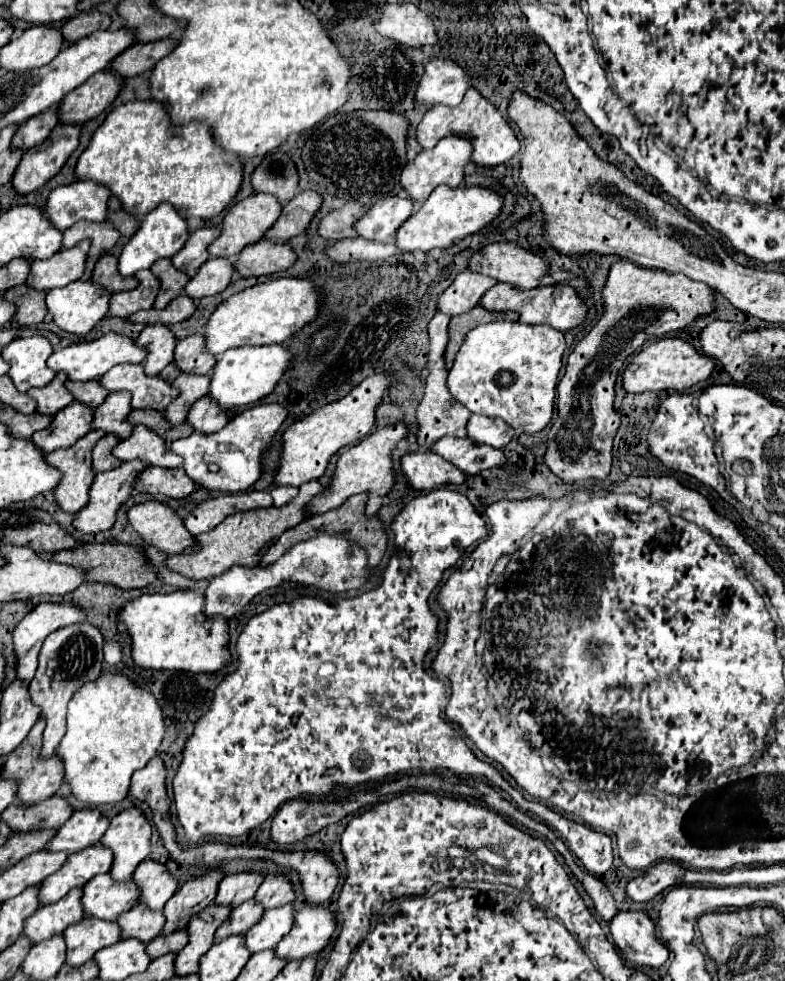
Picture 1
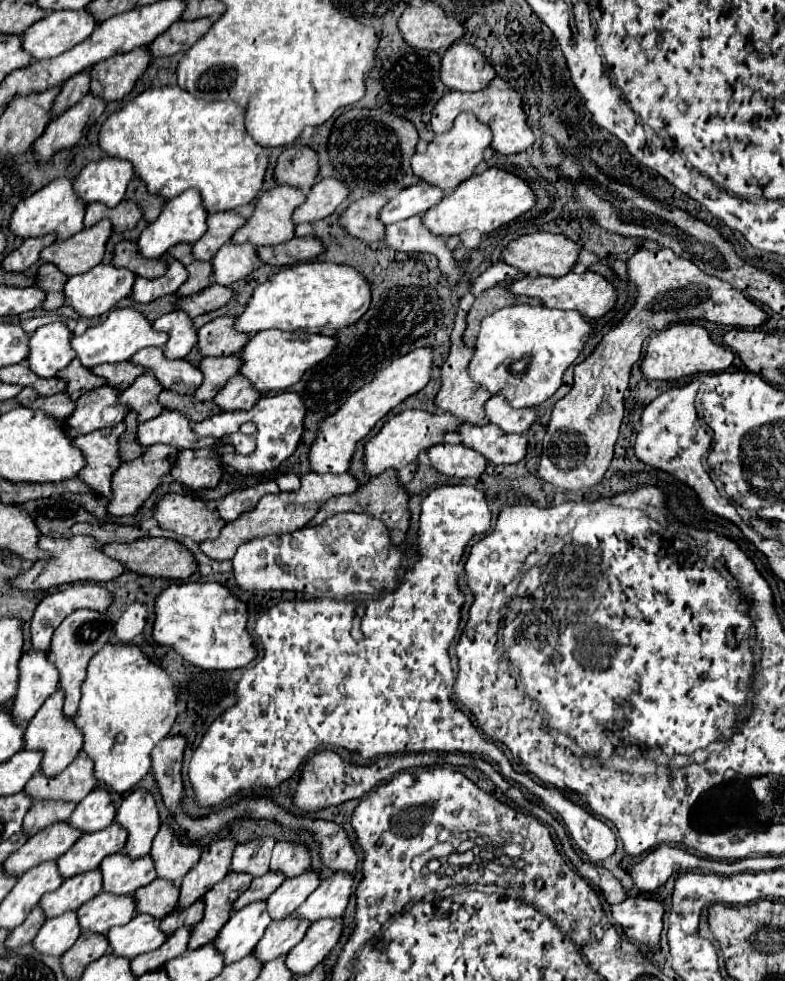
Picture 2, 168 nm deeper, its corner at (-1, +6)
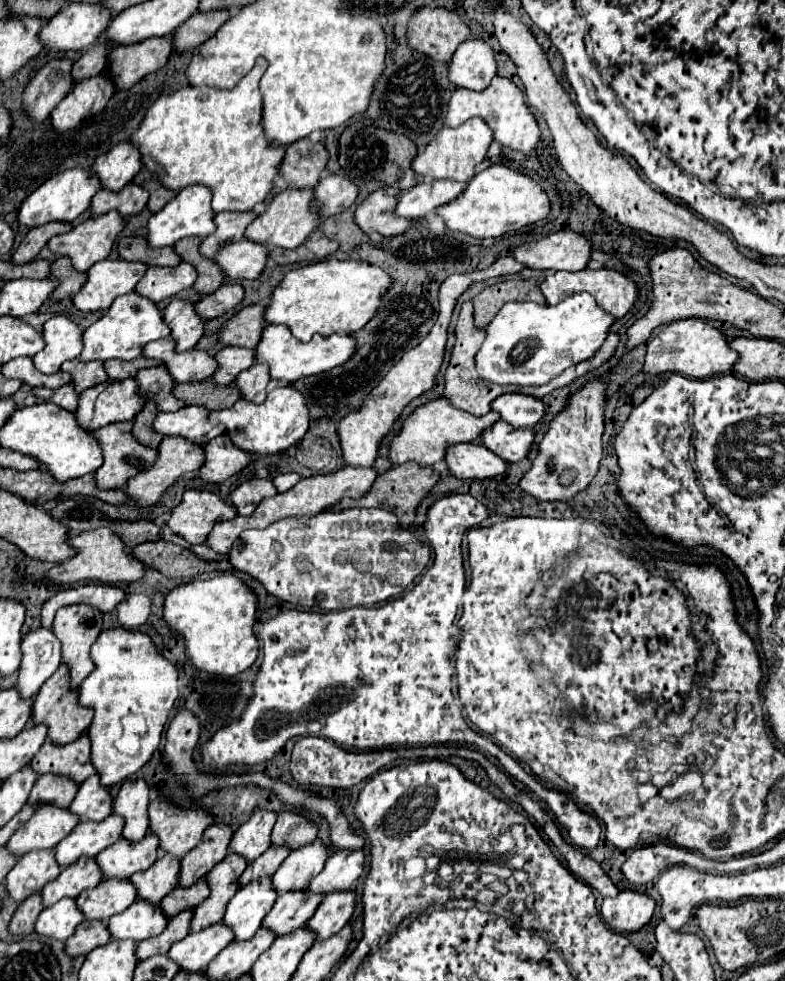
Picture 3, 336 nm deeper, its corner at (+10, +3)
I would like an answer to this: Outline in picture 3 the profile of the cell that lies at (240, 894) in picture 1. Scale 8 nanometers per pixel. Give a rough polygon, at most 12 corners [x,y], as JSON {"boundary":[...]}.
{"boundary":[[255,807],[229,851],[247,861],[271,847],[277,813]]}

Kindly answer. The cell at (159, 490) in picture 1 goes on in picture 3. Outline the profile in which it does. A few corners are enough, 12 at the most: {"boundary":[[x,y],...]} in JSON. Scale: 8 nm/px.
{"boundary":[[227,435],[205,445],[201,479],[221,483],[251,463]]}

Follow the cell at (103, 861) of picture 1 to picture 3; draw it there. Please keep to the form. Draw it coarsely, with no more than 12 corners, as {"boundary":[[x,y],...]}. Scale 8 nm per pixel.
{"boundary":[[81,821],[59,847],[61,867],[121,839],[125,821]]}

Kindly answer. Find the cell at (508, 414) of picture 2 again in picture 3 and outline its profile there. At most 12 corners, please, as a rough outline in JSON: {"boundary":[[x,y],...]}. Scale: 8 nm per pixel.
{"boundary":[[505,393],[491,405],[513,427],[533,427],[545,413],[541,399]]}

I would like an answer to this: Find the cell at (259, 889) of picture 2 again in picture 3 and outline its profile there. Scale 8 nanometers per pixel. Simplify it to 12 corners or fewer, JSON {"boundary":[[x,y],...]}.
{"boundary":[[269,847],[247,865],[239,883],[273,875],[287,847]]}

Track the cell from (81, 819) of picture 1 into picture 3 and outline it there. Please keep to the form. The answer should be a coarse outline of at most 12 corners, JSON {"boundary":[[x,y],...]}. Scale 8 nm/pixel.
{"boundary":[[97,773],[79,785],[69,809],[81,819],[111,815],[113,799]]}

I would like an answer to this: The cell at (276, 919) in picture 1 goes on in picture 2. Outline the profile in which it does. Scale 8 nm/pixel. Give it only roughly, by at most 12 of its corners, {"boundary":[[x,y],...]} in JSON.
{"boundary":[[318,874],[284,880],[270,894],[268,914],[284,920],[316,890]]}

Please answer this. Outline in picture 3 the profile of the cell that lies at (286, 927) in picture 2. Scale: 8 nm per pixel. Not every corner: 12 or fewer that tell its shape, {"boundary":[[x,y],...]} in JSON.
{"boundary":[[307,889],[277,897],[263,927],[287,935],[303,927],[321,903]]}

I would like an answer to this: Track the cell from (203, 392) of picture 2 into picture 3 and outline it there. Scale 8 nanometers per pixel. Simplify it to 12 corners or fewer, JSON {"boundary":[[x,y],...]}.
{"boundary":[[225,347],[215,353],[211,379],[227,385],[255,365],[255,349]]}

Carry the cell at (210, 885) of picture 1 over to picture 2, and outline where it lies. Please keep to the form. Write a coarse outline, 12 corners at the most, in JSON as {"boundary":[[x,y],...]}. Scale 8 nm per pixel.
{"boundary":[[212,840],[182,878],[176,910],[224,880],[234,840]]}

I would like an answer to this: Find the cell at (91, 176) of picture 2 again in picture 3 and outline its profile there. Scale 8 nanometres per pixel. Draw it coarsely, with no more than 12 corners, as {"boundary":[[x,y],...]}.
{"boundary":[[127,139],[101,155],[91,171],[105,189],[117,191],[143,167]]}

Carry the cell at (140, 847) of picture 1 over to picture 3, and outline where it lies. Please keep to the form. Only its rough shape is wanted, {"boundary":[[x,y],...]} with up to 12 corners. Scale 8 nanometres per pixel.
{"boundary":[[125,781],[113,811],[125,819],[123,837],[149,831],[149,785]]}

